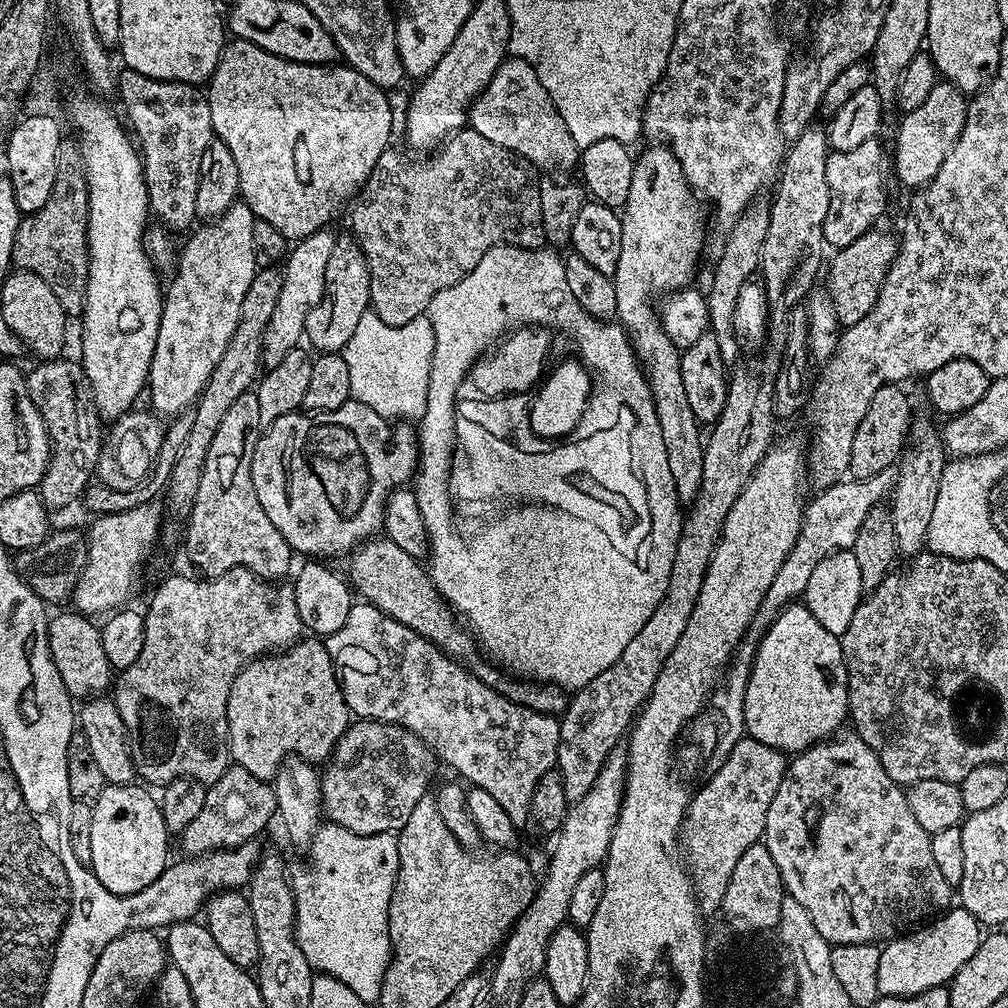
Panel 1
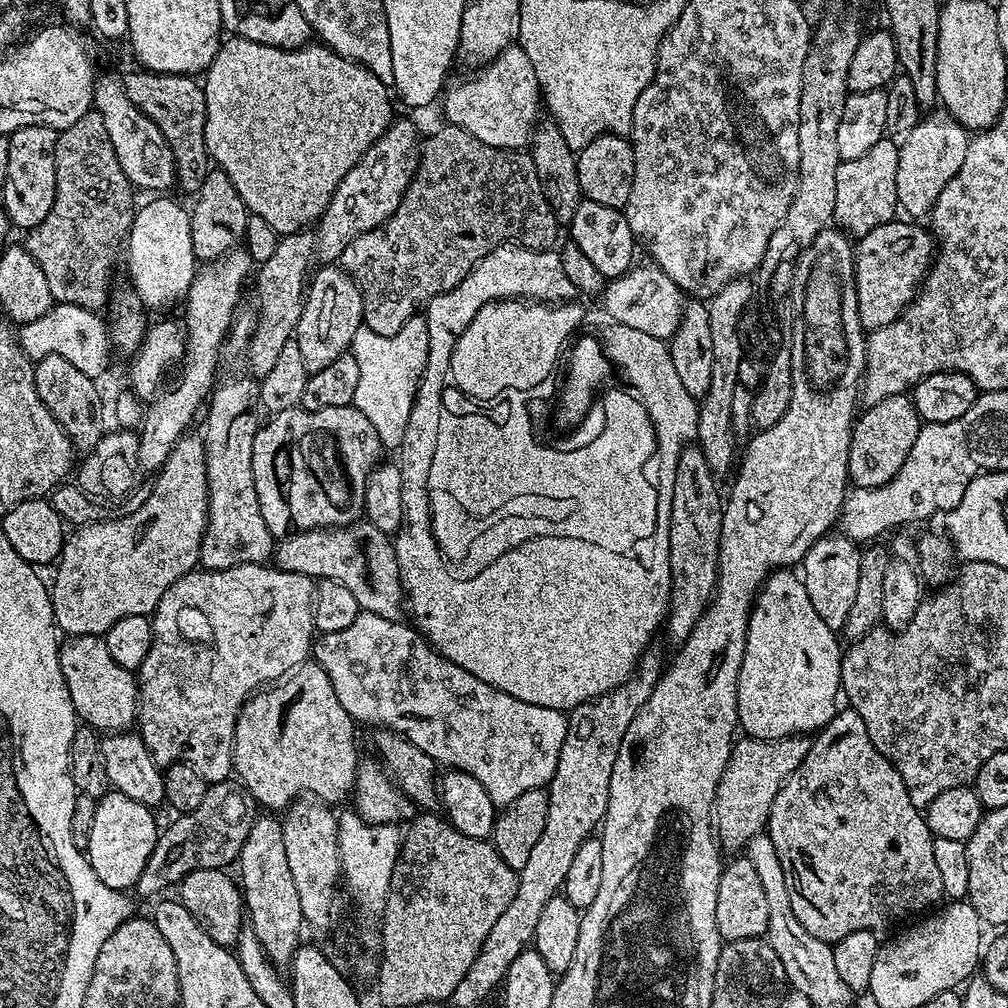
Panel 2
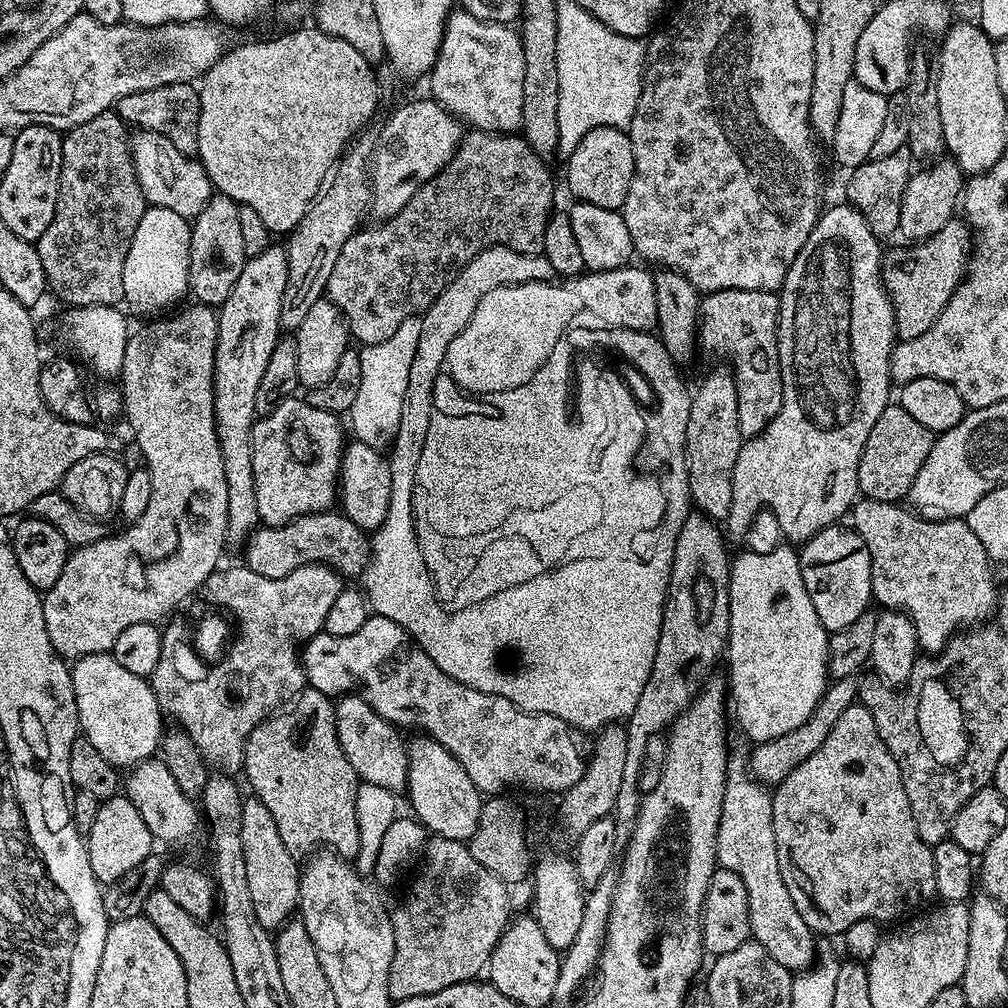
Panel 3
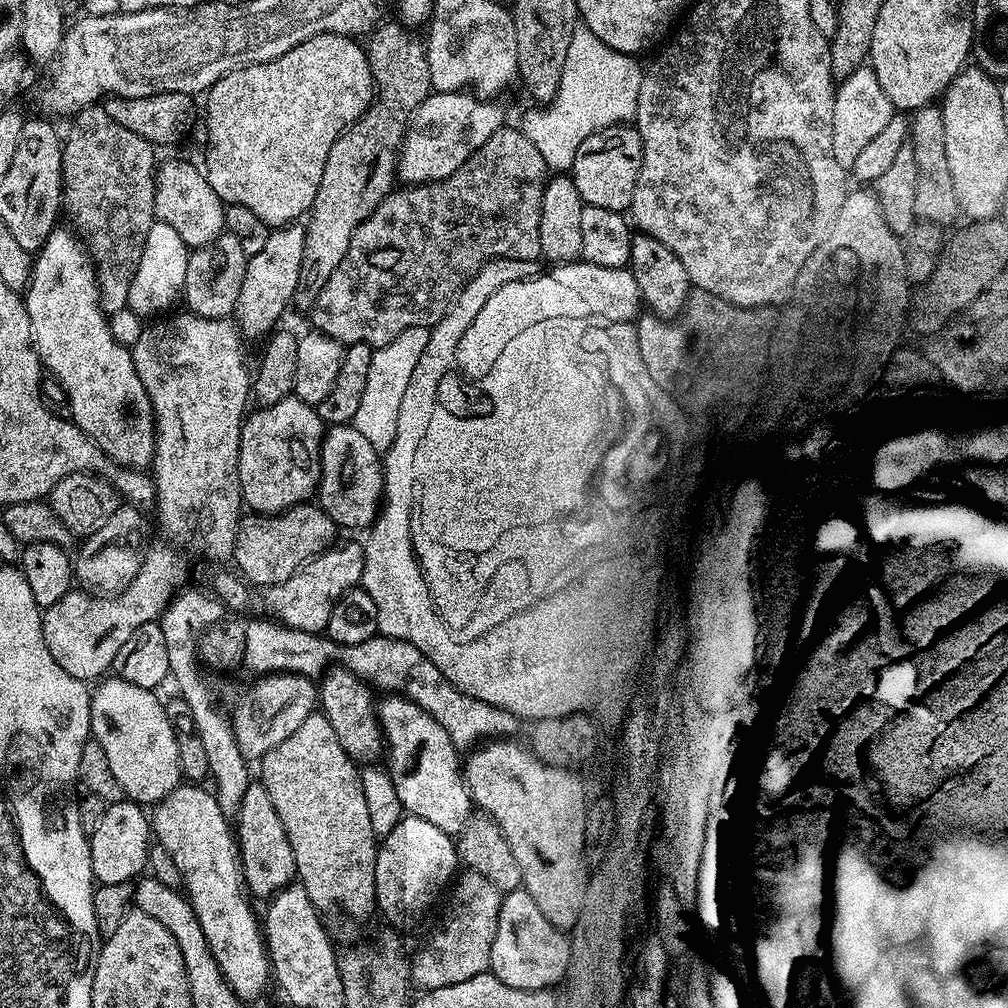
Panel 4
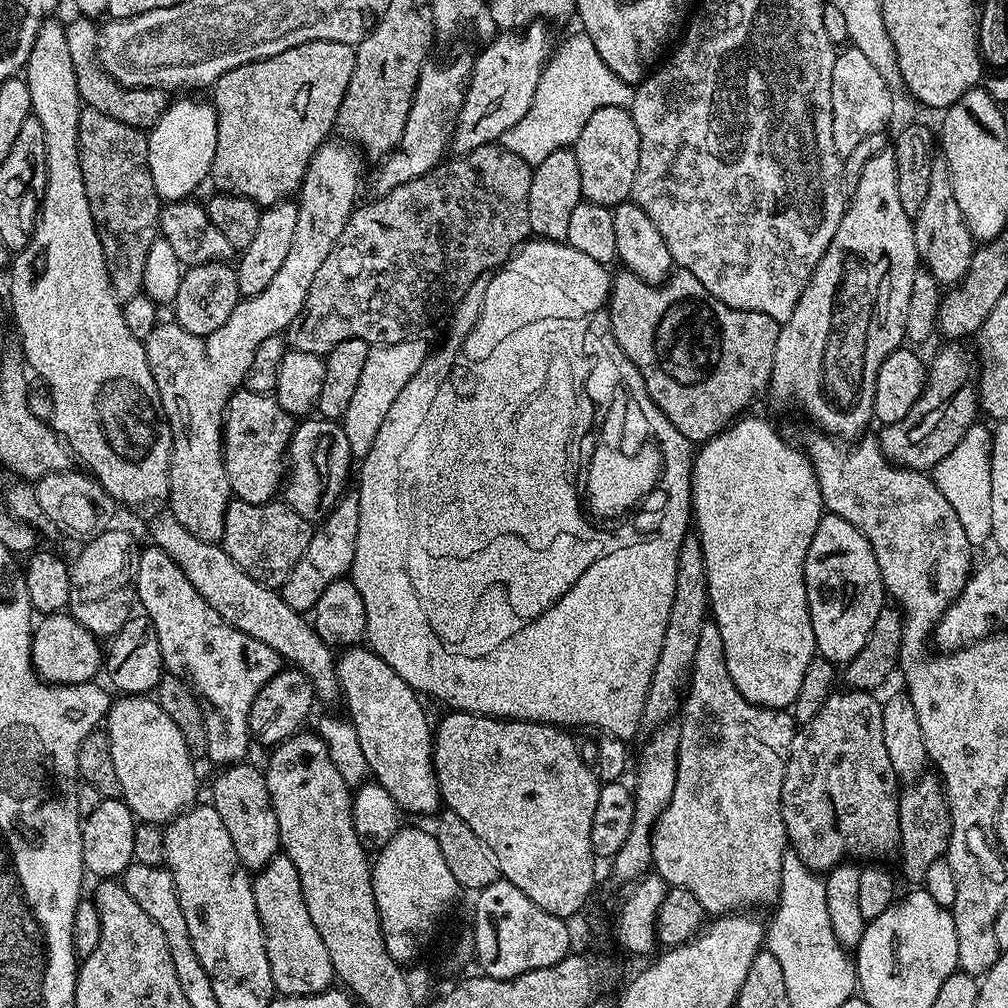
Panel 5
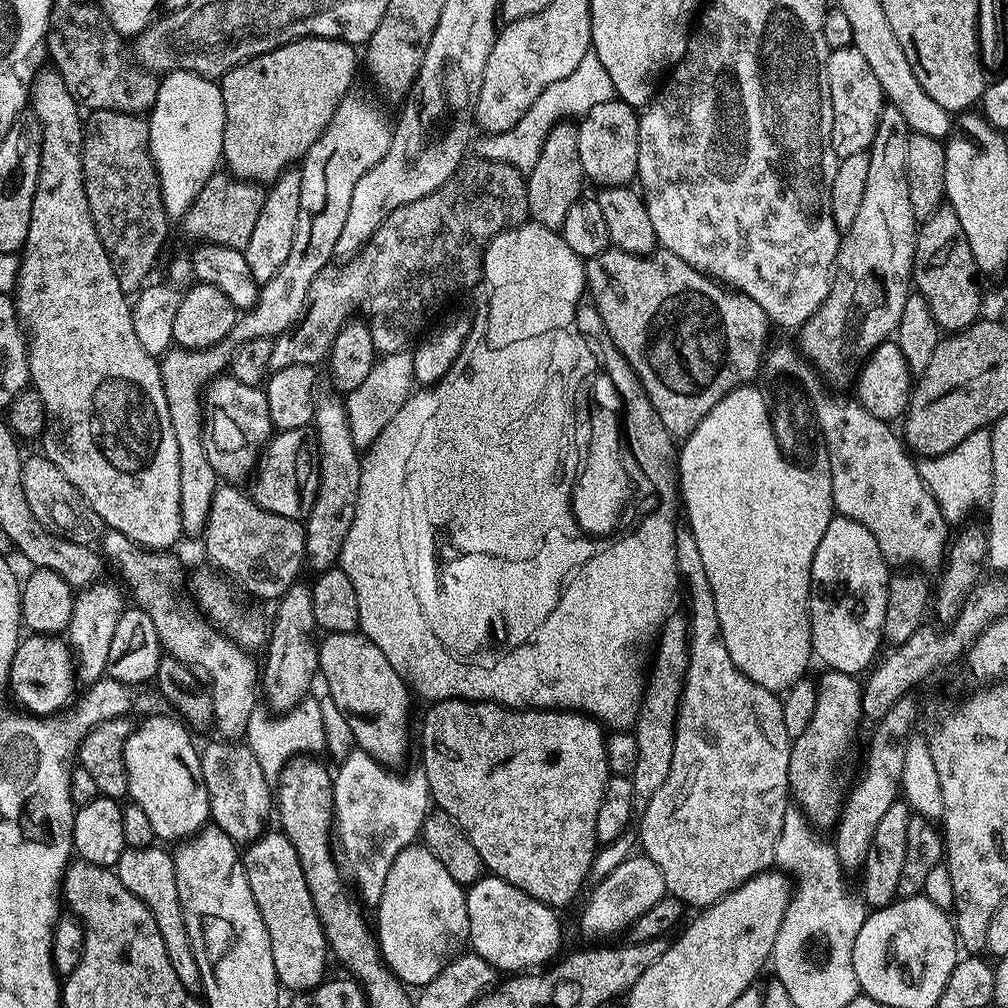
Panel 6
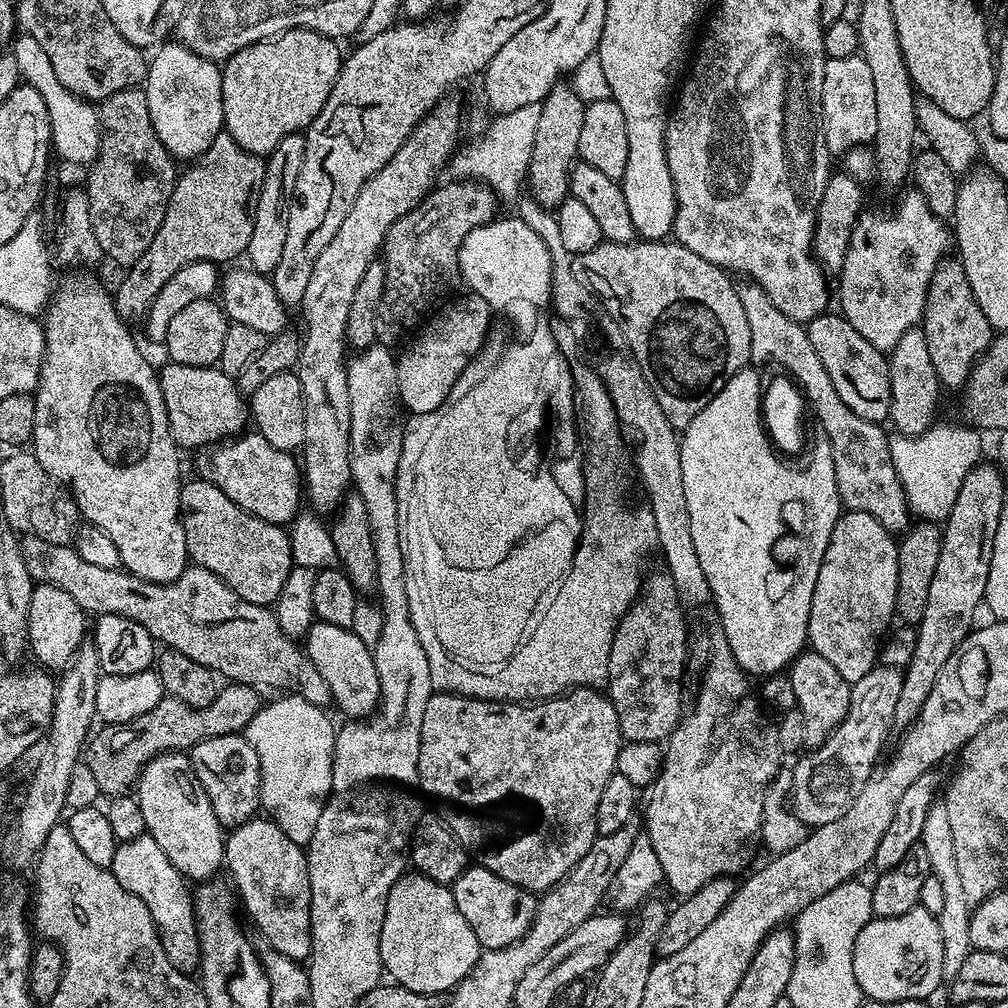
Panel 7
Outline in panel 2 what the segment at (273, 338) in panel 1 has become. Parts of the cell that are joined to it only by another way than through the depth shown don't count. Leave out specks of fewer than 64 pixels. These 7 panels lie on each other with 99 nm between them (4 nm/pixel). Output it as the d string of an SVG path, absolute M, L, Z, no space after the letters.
M393 119L378 142L374 142L374 146L370 146L370 150L366 150L366 154L362 154L360 161L352 167L350 174L338 182L326 210L321 214L318 221L320 232L315 233L316 256L324 259L321 261L339 261L354 238L372 232L392 217L416 175L421 148L422 140L416 137L415 126L408 120Z

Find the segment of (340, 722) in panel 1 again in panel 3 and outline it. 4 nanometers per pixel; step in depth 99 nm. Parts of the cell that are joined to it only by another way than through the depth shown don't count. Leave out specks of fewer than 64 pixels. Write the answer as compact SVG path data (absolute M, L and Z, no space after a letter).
M305 687L291 707L260 723L244 744L242 772L248 775L248 784L256 791L255 799L270 810L270 818L274 818L274 826L278 826L278 834L282 834L282 842L286 842L286 850L292 856L304 858L325 846L345 858L355 858L360 852L356 813L358 777L338 742L336 709L326 694Z

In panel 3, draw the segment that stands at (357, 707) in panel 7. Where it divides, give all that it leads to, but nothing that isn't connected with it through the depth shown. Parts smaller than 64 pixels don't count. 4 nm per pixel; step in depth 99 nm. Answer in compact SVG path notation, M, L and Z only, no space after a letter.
M413 735L408 744L408 786L406 797L412 803L415 819L433 837L441 840L471 840L478 830L482 793L476 789L470 774L441 744L426 735Z

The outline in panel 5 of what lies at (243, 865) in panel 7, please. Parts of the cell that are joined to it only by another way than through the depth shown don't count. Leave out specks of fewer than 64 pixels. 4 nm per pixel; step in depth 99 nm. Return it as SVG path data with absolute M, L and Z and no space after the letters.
M277 854L266 867L255 873L252 889L254 906L264 931L273 989L282 996L316 996L328 991L334 984L330 954L326 954L326 942L322 942L322 934L318 934L310 919L294 862L290 862L288 856Z

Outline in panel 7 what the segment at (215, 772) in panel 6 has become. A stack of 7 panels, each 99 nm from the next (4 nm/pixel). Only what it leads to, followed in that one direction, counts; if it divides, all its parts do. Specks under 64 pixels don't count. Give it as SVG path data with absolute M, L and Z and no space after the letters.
M243 735L206 738L190 749L190 759L196 780L202 790L206 790L206 798L210 798L210 806L214 806L221 828L231 830L242 826L261 811L260 759Z

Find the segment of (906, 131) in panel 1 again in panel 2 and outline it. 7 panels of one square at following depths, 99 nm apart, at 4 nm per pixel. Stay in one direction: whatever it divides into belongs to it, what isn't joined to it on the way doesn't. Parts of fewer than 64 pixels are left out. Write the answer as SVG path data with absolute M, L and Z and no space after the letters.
M929 111L917 120L915 126L903 133L899 141L896 203L903 211L905 208L909 212L907 215L912 218L927 217L931 213L932 207L938 202L938 196L942 194L942 190L946 190L950 178L954 178L954 174L962 170L962 162L966 159L969 129L963 128L949 112L936 111Z

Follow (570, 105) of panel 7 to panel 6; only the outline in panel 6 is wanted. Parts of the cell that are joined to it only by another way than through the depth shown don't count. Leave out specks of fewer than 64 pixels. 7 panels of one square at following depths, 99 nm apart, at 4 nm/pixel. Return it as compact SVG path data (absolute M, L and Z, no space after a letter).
M561 122L556 124L548 134L542 146L542 154L538 154L538 162L534 162L532 169L526 173L526 183L528 186L528 215L535 223L546 226L553 230L563 229L566 222L566 213L570 211L570 206L581 199L580 192L586 187L584 171L582 170L582 158L578 158L578 127L572 122Z

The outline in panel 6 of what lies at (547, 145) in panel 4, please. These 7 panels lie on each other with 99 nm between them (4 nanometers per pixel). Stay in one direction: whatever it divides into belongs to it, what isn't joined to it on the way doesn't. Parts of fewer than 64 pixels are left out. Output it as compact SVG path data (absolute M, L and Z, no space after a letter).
M590 50L578 62L578 66L574 66L574 70L566 74L566 78L558 78L558 82L546 86L546 90L538 94L534 106L530 106L530 110L522 114L522 118L510 131L481 135L481 140L477 144L475 141L474 144L475 155L481 160L509 164L521 174L526 174L532 169L534 162L538 162L538 154L542 154L546 134L556 124L571 121L573 118L582 118L590 110L594 110L598 102L610 102L615 99L617 94L614 90L614 82L610 82L610 74L606 74L606 66L602 66L595 52Z

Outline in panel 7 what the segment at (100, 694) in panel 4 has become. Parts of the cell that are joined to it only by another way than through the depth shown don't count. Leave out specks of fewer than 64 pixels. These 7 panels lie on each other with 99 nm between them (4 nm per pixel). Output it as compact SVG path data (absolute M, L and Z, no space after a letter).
M183 751L163 752L145 766L136 783L134 797L142 808L145 833L162 846L162 854L192 882L208 882L224 864L225 829L221 828L206 798L206 790L196 780L192 761Z

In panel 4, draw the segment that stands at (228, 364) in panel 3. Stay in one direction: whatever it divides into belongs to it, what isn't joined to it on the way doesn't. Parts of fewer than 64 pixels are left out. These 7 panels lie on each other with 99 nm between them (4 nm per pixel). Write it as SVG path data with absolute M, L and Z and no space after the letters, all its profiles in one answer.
M293 222L283 228L271 229L262 250L247 257L234 311L234 323L240 329L241 337L263 337L277 327L276 319L283 314L288 299L293 299L302 279L300 258L303 259L305 252L303 227Z

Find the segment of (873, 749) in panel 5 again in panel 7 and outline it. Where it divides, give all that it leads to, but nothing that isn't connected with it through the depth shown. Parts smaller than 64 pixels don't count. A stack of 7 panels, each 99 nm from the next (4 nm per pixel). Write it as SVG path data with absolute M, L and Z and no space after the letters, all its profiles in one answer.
M805 650L792 661L786 672L792 684L796 707L800 709L803 721L806 722L806 742L804 748L811 750L820 744L846 718L846 710L850 710L852 684L834 670L833 664L826 662L822 654Z

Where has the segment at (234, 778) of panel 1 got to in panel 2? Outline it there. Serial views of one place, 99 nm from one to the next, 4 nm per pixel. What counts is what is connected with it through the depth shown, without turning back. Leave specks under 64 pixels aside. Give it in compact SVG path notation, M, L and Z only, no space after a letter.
M231 783L209 784L206 790L206 798L198 806L198 810L185 812L177 815L176 821L168 829L161 831L156 838L156 845L134 886L134 892L137 897L156 896L159 897L163 888L179 885L181 880L188 872L202 870L203 868L227 869L228 863L239 861L240 851L246 842L246 834L250 834L250 826L255 822L258 815L257 805L254 803L247 791L239 787L231 788Z

